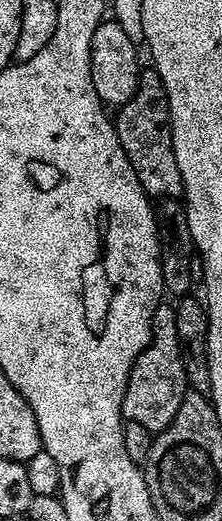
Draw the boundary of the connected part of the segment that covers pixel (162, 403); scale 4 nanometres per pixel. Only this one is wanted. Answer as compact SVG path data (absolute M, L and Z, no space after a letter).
M161 305L152 318L152 339L148 348L134 361L128 378L128 388L122 401L122 414L127 421L138 421L147 431L159 433L174 421L184 396L189 390L188 375L184 371L182 344L176 324L175 306Z

